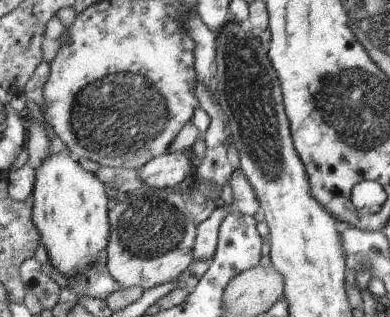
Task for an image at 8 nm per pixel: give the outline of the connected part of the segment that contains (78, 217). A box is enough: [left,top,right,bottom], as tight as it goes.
[34,153,108,279]

